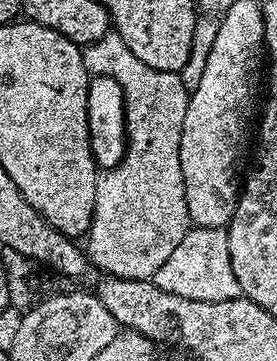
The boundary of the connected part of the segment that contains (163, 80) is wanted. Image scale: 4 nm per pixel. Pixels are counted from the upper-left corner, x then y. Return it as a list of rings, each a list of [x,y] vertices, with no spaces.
[[[114,31],[93,43],[82,46],[83,62],[88,74],[96,77],[111,77],[122,87],[127,116],[127,150],[123,161],[115,168],[100,172],[95,179],[95,210],[89,236],[86,238],[85,252],[94,268],[104,274],[121,279],[145,281],[154,278],[157,267],[173,255],[177,243],[185,239],[189,228],[187,204],[185,203],[185,183],[181,175],[181,135],[185,123],[189,90],[177,73],[157,71],[145,67],[133,51]]]

